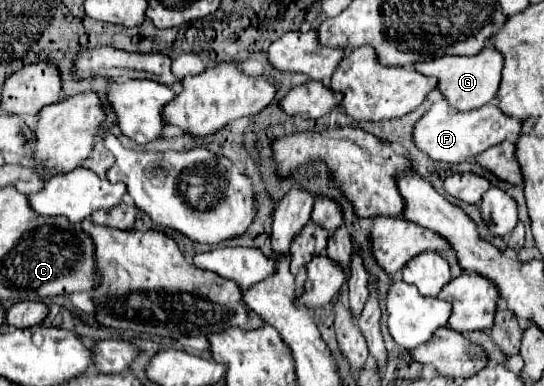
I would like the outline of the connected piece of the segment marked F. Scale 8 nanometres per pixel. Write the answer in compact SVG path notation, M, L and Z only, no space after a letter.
M440 100L430 106L430 110L414 124L414 144L418 150L422 150L428 158L436 162L456 164L474 158L482 150L488 150L490 146L504 142L504 140L516 140L520 134L522 122L516 118L510 118L500 112L498 106L486 104L468 112L454 112L446 100Z

